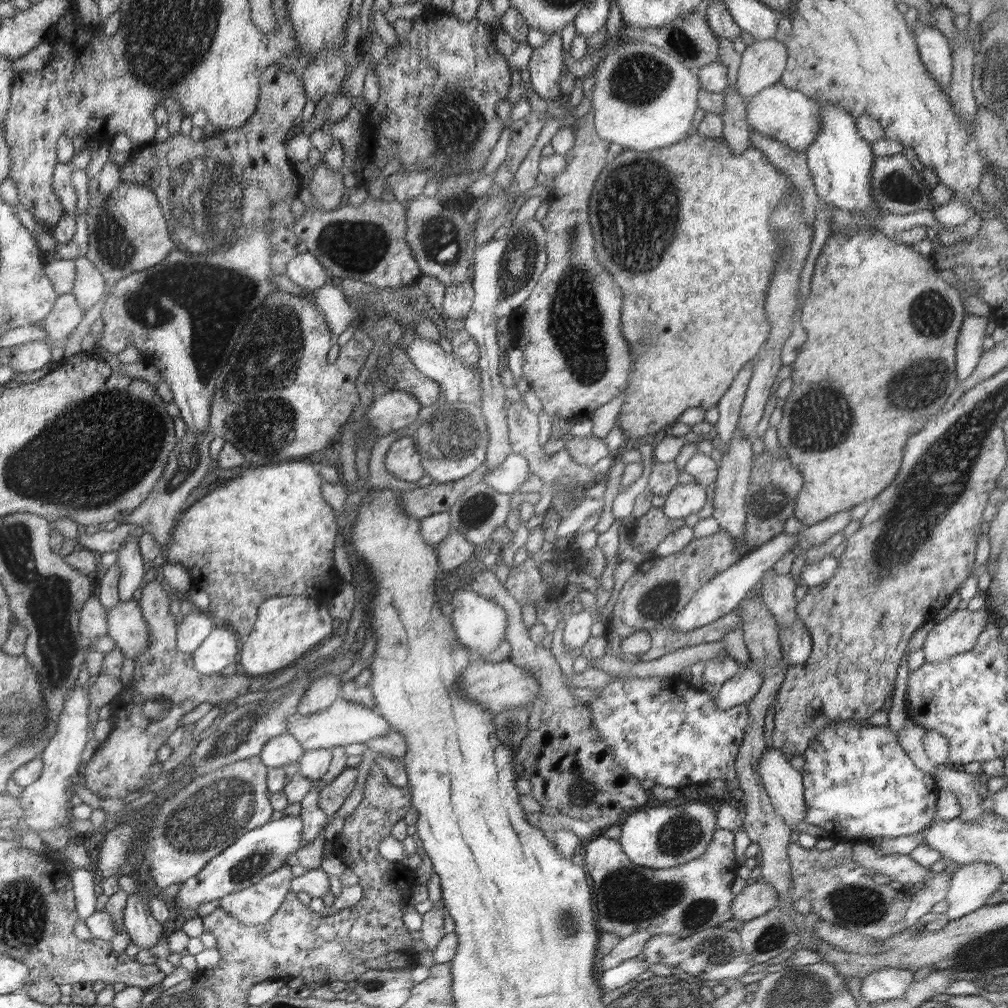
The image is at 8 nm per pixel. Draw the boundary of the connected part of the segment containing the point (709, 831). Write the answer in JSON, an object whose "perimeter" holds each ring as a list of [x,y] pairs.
{"perimeter":[[[699,801],[677,806],[659,804],[629,814],[621,826],[618,841],[632,862],[647,869],[664,870],[704,854],[717,828],[716,812]]]}

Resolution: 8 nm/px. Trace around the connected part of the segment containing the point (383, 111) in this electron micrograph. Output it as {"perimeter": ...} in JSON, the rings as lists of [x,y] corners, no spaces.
{"perimeter":[[[453,14],[417,17],[406,39],[400,41],[397,38],[397,41],[397,47],[387,46],[381,64],[371,63],[378,75],[380,96],[363,117],[361,143],[352,167],[356,178],[360,182],[364,180],[368,186],[394,157],[400,159],[400,169],[407,170],[407,174],[415,173],[419,165],[424,166],[420,171],[426,171],[430,177],[440,170],[449,170],[460,177],[478,172],[498,144],[504,127],[508,126],[508,122],[500,118],[500,106],[504,106],[504,102],[512,98],[512,90],[516,90],[512,62],[507,62],[500,54],[496,40],[490,40],[488,28],[476,17],[470,21],[456,18]]]}

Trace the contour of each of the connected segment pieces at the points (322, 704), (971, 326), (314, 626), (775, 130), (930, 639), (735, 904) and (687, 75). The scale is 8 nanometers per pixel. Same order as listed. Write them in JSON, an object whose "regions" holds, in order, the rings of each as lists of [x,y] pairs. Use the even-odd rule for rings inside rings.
{"regions":[[[[322,676],[314,680],[297,702],[297,712],[308,716],[326,710],[343,694],[341,676]]],[[[966,310],[955,348],[955,371],[959,382],[974,372],[981,359],[987,322],[988,317],[969,314]]],[[[288,595],[268,598],[260,606],[254,630],[241,639],[238,664],[240,671],[248,676],[271,676],[271,673],[316,646],[326,636],[333,636],[332,617],[326,604],[320,606],[318,600],[306,595]]],[[[777,82],[756,96],[747,97],[747,121],[751,128],[764,136],[783,142],[792,150],[804,153],[816,140],[821,129],[820,107],[815,99],[808,98],[798,90],[790,90]]],[[[988,609],[955,610],[936,623],[928,632],[921,649],[925,662],[944,662],[957,654],[972,650],[978,635],[984,630],[990,612]]],[[[762,880],[746,886],[740,894],[736,895],[730,904],[730,910],[733,919],[743,924],[768,914],[776,905],[778,905],[776,890]]],[[[638,40],[621,44],[594,69],[596,81],[591,106],[595,114],[594,126],[602,140],[620,144],[624,149],[644,152],[678,144],[690,135],[692,120],[699,107],[697,98],[702,89],[695,70],[686,67],[664,50]]]]}

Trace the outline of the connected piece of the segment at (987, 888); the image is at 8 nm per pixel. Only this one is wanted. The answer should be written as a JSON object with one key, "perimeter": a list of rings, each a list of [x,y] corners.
{"perimeter":[[[976,861],[965,864],[959,869],[953,869],[951,882],[948,886],[948,894],[945,899],[949,905],[948,911],[946,912],[949,920],[958,920],[986,906],[988,904],[988,898],[994,892],[997,892],[1003,883],[1002,872],[993,864]]]}

